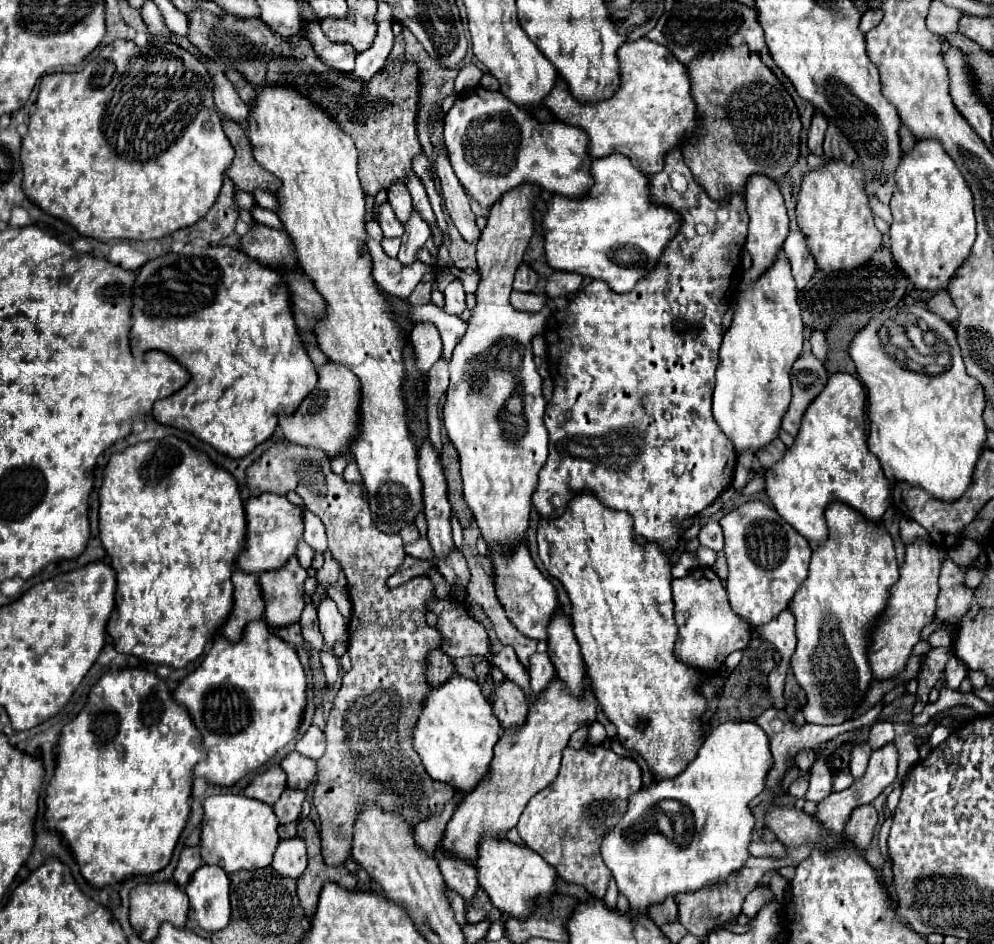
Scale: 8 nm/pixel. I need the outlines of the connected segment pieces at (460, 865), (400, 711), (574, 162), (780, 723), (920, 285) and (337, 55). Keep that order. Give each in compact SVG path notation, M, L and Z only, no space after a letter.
M441 847L437 849L437 861L439 861L439 869L445 877L445 883L451 891L459 893L467 903L473 901L477 889L479 889L479 881L477 881L477 869L473 865L467 865L447 853L441 851Z
M287 441L277 443L247 469L247 487L251 489L253 497L265 491L283 495L287 491L295 491L303 499L305 507L323 521L327 529L329 551L347 577L347 591L353 603L353 615L349 621L349 655L353 667L349 673L345 673L343 685L327 719L327 751L317 761L319 773L313 791L313 803L321 817L323 859L329 867L339 867L351 859L353 825L363 809L361 803L371 801L383 811L401 815L409 827L415 827L417 823L441 813L447 801L453 801L457 793L453 787L449 787L449 783L431 779L417 751L413 749L413 727L429 691L433 691L433 687L427 683L429 653L439 649L443 643L441 631L437 627L429 627L425 621L427 605L431 599L435 599L435 589L429 577L413 577L395 589L387 587L387 579L399 571L407 557L403 541L399 535L385 535L375 527L369 505L361 497L361 487L333 475L329 469L329 459L325 459L321 451L305 451L305 447L293 447Z
M481 85L465 91L453 103L445 115L445 145L453 165L453 171L465 191L481 205L491 207L505 191L521 183L537 183L545 191L563 197L583 197L593 187L593 157L589 157L589 135L579 127L571 127L561 121L539 123L529 113L509 103L501 91L489 91Z
M791 699L787 701L787 705L783 709L767 709L757 717L757 723L763 727L763 731L769 737L769 745L771 745L771 755L773 755L773 765L767 771L765 777L765 789L769 789L773 793L773 801L781 801L785 795L789 795L787 791L783 791L783 779L789 773L789 769L795 767L795 757L803 751L803 749L815 749L817 745L845 733L845 731L853 731L855 725L853 723L843 723L843 725L813 725L813 723L805 723L805 725L797 725L793 721L793 717L799 713L799 701Z
M933 139L917 141L911 153L907 153L901 161L901 165L895 171L897 191L891 197L891 253L897 265L903 269L905 277L913 283L919 291L937 293L943 291L949 283L949 279L955 275L955 271L965 263L965 259L971 253L971 247L975 243L975 215L973 215L973 195L961 175L961 171L955 167L953 159L945 153L941 143Z
M311 21L307 23L305 27L305 37L313 43L317 55L333 69L339 69L339 71L351 71L351 67L355 65L355 57L357 57L357 51L349 45L343 45L343 43L331 43L317 21Z

